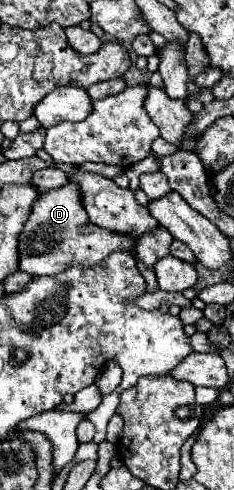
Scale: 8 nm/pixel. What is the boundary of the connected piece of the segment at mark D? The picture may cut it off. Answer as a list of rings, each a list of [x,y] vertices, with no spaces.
[[[63,186],[41,194],[37,202],[31,206],[31,214],[25,222],[25,228],[19,234],[19,272],[33,276],[49,276],[59,274],[75,264],[95,266],[105,260],[115,250],[133,250],[135,242],[125,234],[111,234],[109,230],[99,232],[79,232],[87,226],[87,212],[81,206],[81,194],[77,194],[77,186]]]

